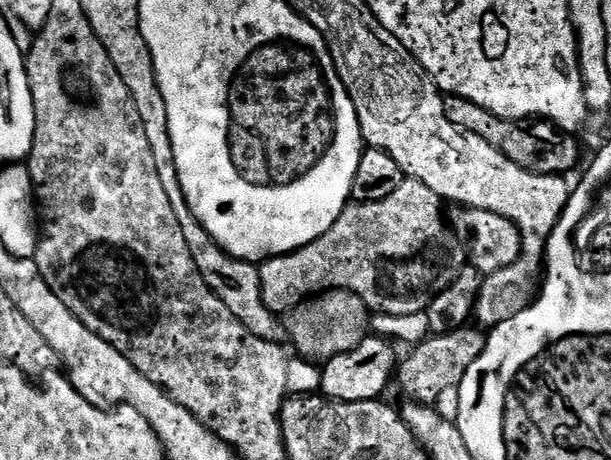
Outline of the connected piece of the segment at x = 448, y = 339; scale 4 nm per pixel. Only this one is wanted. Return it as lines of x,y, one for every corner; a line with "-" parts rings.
465,324
447,330
444,334
432,334
423,342
415,343
405,358
403,355
398,366
398,382
400,378
401,388
408,393
407,397
417,404
435,404
440,392
455,385
459,386
470,364
474,364
474,360
478,360
484,350
485,341
486,334
483,329

